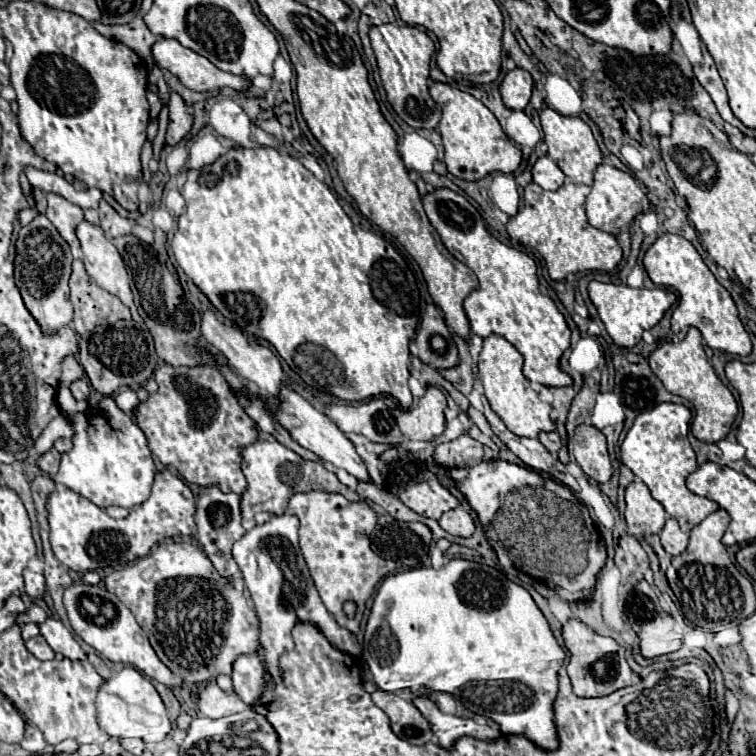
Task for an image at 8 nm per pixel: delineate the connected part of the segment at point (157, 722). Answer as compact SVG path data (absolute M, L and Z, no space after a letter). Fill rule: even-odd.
M130 666L112 674L112 678L100 686L96 696L96 712L100 728L114 738L140 738L144 742L160 742L172 730L160 694L148 678Z

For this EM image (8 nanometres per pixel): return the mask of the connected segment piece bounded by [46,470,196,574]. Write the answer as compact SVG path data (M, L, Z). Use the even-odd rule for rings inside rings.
M164 470L154 478L152 494L146 502L134 506L124 520L110 518L102 508L94 506L88 498L74 494L74 490L54 490L46 496L50 546L58 562L78 574L96 568L120 568L148 554L148 550L168 536L196 536L196 500L188 484L176 474Z

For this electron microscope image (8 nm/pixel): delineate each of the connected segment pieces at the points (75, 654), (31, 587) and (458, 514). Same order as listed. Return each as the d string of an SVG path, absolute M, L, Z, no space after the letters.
M48 618L46 622L38 624L38 628L40 628L40 634L46 638L46 642L50 644L50 648L56 654L62 654L70 660L84 660L86 658L86 654L78 646L74 634L60 620Z
M24 570L24 582L26 582L26 594L30 598L40 598L46 590L46 582L44 582L44 574L36 574L32 570Z
M462 506L444 512L438 522L440 522L440 526L442 526L448 534L452 534L452 536L468 538L468 536L474 534L474 520L472 520L472 516L470 516Z

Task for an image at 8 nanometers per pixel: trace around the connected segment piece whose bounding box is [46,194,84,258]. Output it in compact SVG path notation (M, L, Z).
M48 194L48 210L46 218L54 224L54 228L60 232L60 236L70 244L72 256L82 258L80 242L76 238L76 226L84 220L84 212L80 206L68 202L66 198L58 194Z

